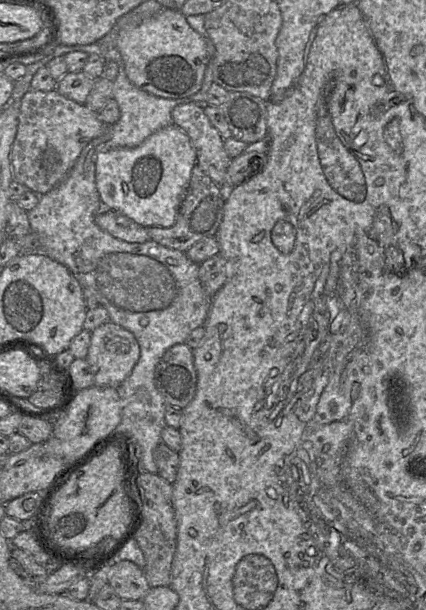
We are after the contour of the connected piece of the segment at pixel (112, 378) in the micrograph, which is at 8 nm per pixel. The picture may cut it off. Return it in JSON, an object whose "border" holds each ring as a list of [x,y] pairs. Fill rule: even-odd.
{"border":[[[107,322],[91,332],[86,360],[98,387],[118,387],[130,375],[140,357],[135,336],[123,327]]]}

